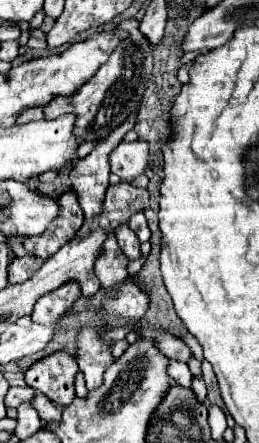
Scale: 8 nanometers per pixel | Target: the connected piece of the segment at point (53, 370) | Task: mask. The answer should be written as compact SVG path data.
M55 351L39 361L35 361L27 371L25 371L25 383L29 387L33 387L35 391L47 395L55 405L67 405L73 397L75 397L75 373L77 373L77 359L75 355L67 353L67 351Z

